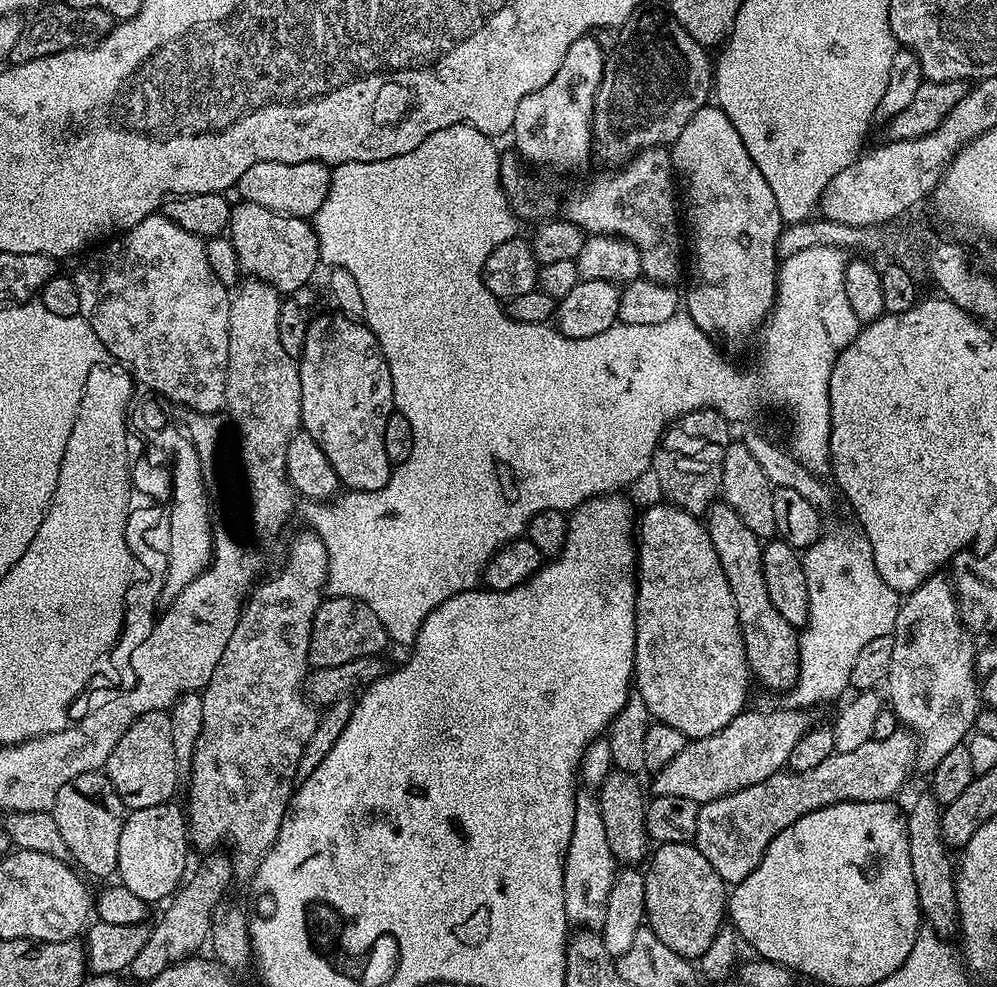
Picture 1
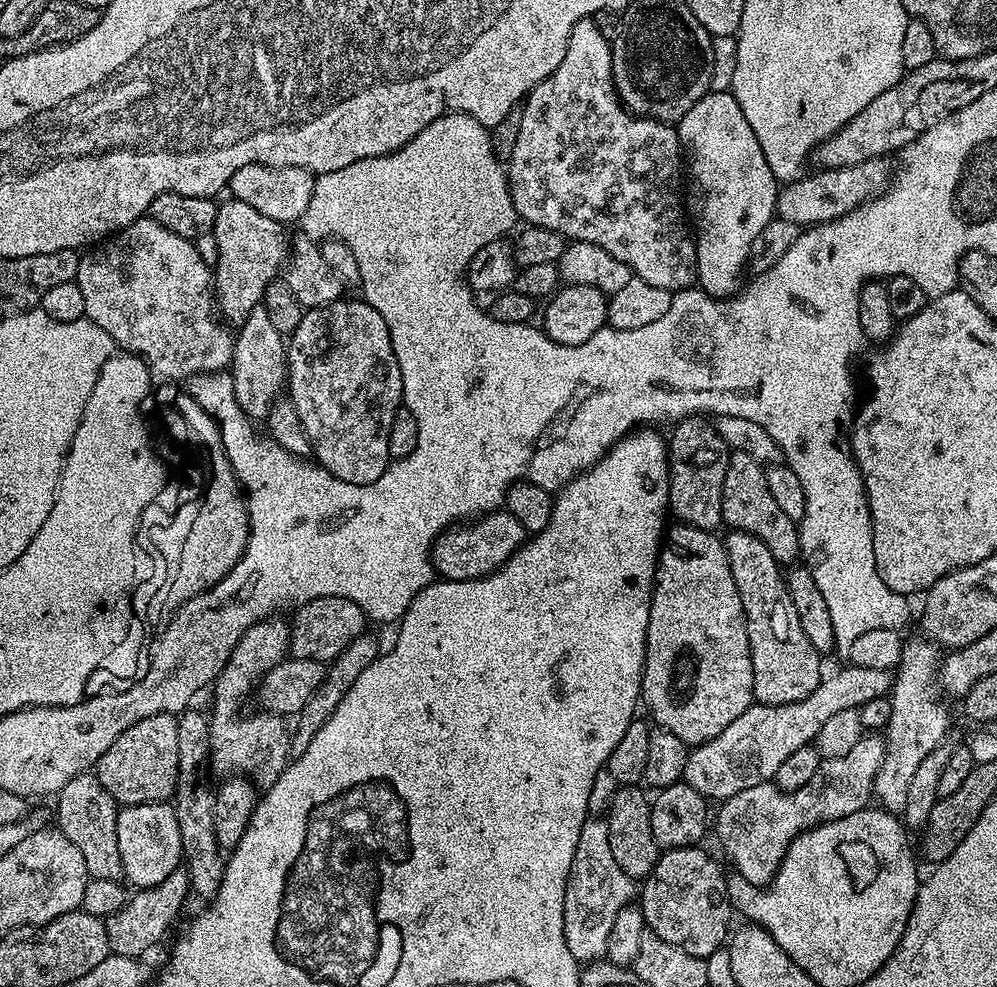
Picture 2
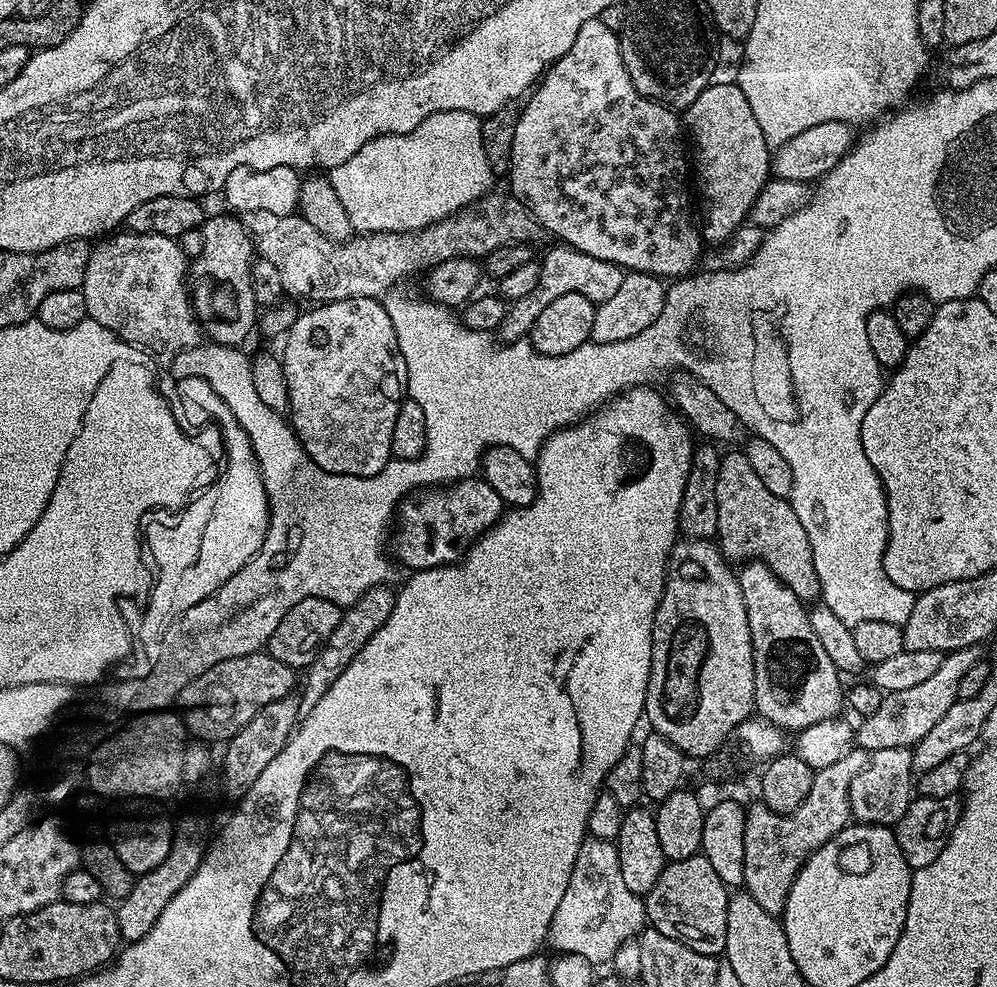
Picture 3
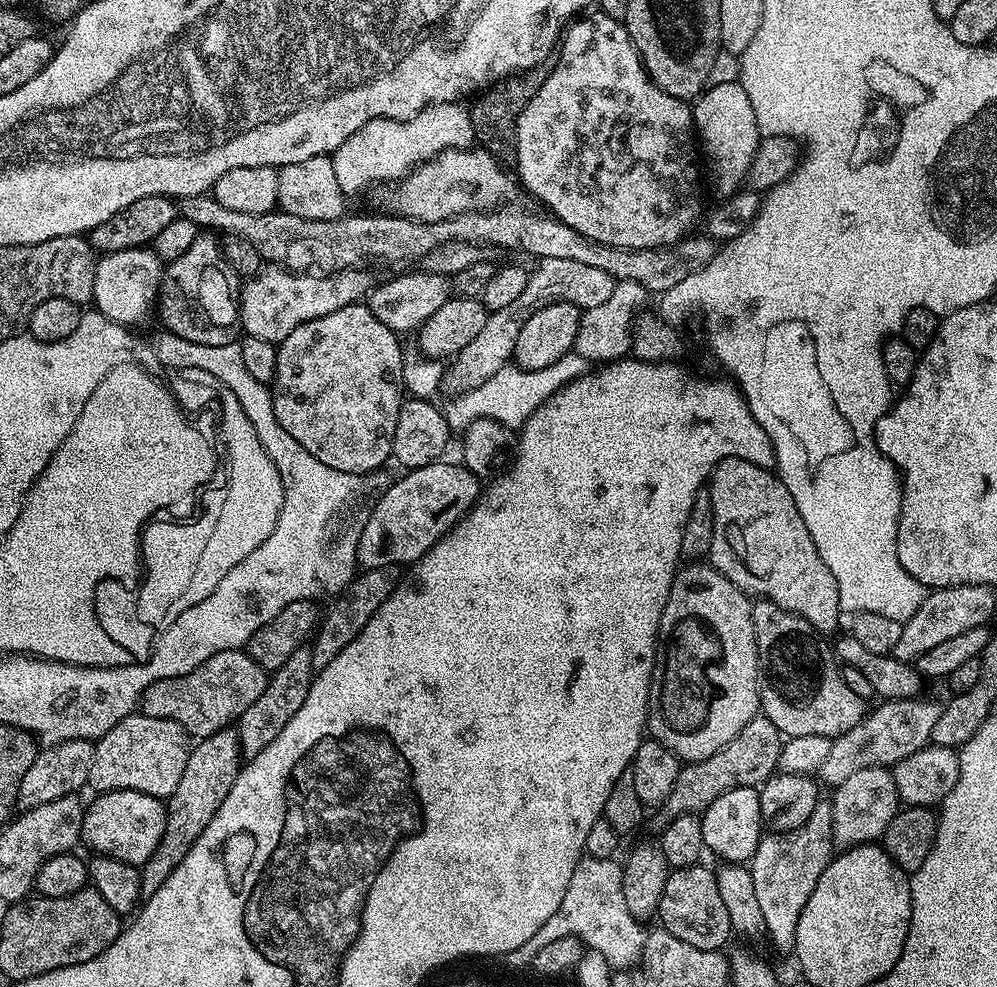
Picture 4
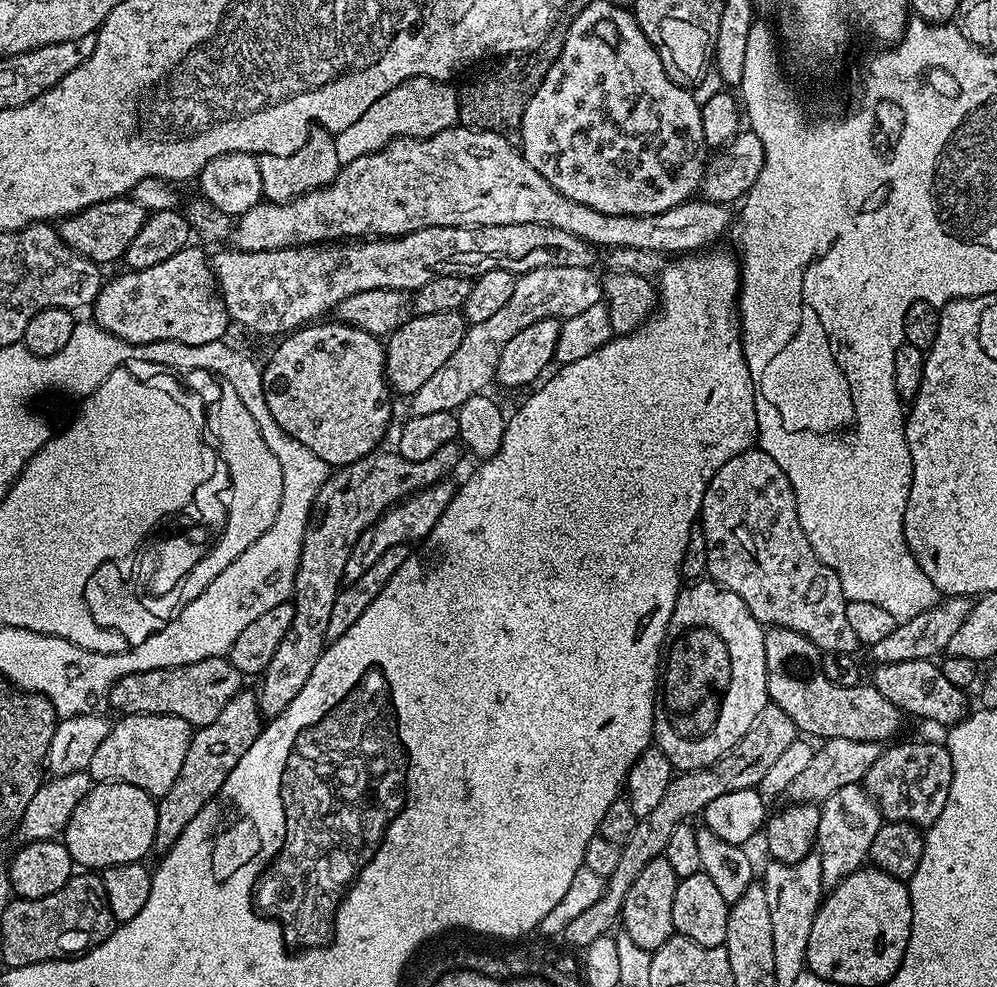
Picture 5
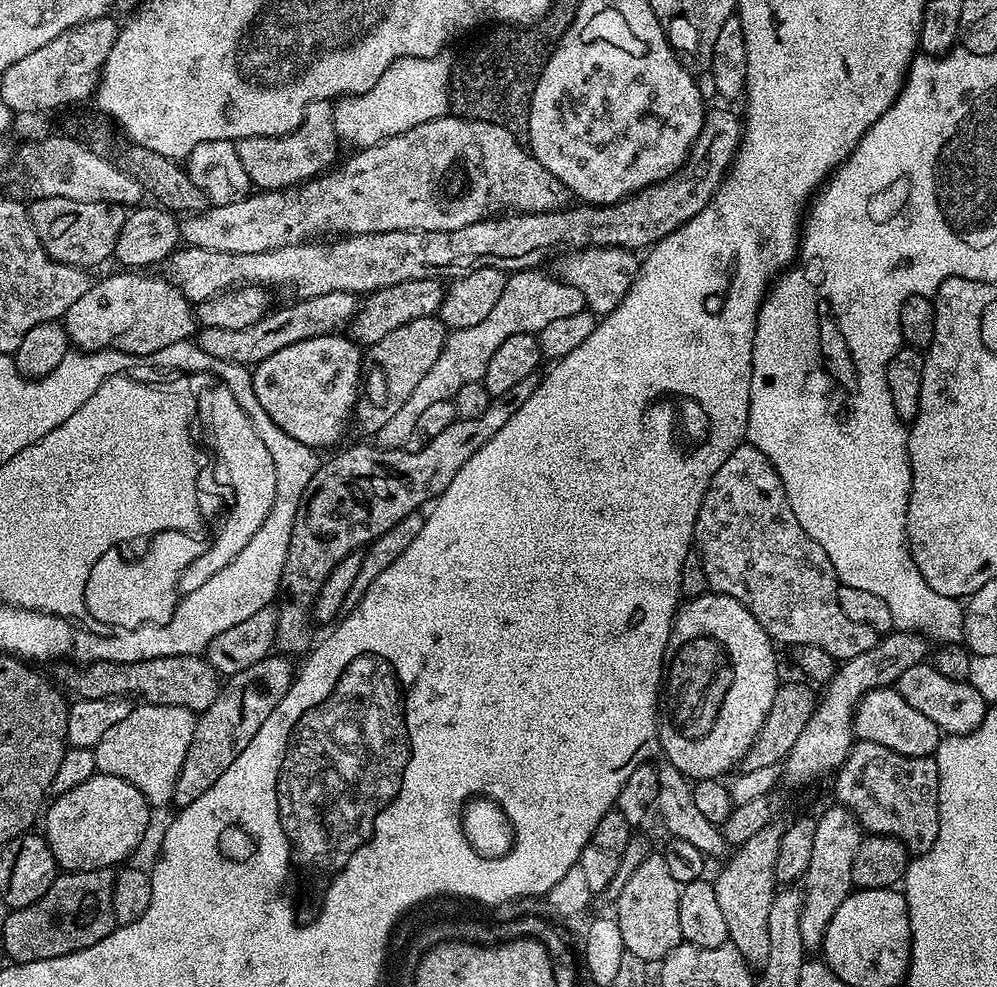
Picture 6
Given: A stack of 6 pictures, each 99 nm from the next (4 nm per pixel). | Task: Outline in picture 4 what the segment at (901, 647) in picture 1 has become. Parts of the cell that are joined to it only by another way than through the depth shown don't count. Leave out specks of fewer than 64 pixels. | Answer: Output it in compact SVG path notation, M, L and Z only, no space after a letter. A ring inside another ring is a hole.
M871 764L869 768L854 770L850 778L834 788L836 797L830 800L832 805L832 843L841 849L851 848L853 844L876 842L884 835L890 822L902 807L902 801L896 793L896 783L892 777L892 768Z

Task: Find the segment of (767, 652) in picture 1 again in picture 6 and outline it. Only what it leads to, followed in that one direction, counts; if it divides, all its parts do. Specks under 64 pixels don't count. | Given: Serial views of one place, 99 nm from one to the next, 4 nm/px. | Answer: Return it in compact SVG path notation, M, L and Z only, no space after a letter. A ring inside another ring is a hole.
M895 687L879 688L863 696L856 705L852 730L856 740L878 742L878 746L886 746L886 750L894 750L903 756L932 756L942 739L940 728L934 726L926 714L914 710Z

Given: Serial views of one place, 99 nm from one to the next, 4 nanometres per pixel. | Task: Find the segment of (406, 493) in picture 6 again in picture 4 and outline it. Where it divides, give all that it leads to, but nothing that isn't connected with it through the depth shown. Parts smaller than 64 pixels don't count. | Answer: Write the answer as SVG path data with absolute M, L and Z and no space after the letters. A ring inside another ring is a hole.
M307 647L298 649L290 658L286 658L286 662L282 662L282 666L274 669L269 675L262 698L258 698L258 702L254 702L250 710L242 713L238 721L240 751L245 757L262 754L262 750L266 750L266 746L270 746L270 742L274 742L274 738L282 734L286 722L290 722L290 718L294 718L294 714L302 710L302 702L306 702L313 679L312 653Z

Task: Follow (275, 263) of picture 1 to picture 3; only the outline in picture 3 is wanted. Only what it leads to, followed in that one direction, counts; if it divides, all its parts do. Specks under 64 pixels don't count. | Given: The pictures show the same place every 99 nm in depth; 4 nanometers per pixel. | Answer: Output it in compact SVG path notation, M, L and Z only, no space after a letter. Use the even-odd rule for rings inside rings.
M227 214L228 216L212 216L209 215L207 219L205 219L202 225L202 231L204 233L204 237L202 238L202 246L204 249L200 254L195 256L195 258L191 261L188 274L186 277L186 283L188 286L188 294L192 301L192 308L196 312L196 319L199 320L200 326L203 332L203 335L207 337L211 343L214 344L231 344L233 346L243 345L243 340L247 338L251 332L254 332L254 329L258 324L258 305L256 303L256 299L254 298L254 290L252 289L252 279L250 278L250 270L252 269L252 262L254 259L254 249L252 247L252 240L241 221L237 219L235 215Z

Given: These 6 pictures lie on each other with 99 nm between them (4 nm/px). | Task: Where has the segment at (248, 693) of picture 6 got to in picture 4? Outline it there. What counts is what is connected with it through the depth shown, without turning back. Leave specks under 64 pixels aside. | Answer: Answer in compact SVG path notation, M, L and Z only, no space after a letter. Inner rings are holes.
M229 726L214 734L197 739L191 745L186 762L186 770L182 770L182 778L166 801L166 826L162 834L162 842L158 842L158 850L150 854L150 858L140 868L140 895L147 898L174 874L174 870L188 854L194 842L198 842L198 834L210 826L210 818L218 814L218 806L230 794L230 786L234 786L236 775L242 766L240 738L235 727Z

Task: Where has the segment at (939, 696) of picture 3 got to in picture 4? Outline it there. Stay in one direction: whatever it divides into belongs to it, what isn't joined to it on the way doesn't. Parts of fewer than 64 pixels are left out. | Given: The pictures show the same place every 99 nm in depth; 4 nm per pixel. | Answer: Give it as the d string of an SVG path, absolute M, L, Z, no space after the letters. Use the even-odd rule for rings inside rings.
M903 696L900 700L884 700L876 709L869 711L844 735L832 740L830 755L822 762L819 779L836 787L850 778L854 770L869 768L871 764L894 766L902 758L914 754L931 741L934 722L938 722L941 705L932 700L920 700L916 696Z

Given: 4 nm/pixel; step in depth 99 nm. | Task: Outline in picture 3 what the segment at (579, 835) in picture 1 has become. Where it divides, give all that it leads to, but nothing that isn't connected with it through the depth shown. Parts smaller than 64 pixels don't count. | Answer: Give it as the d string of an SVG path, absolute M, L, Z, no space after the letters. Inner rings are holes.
M585 839L584 845L578 850L578 858L574 858L574 870L570 874L570 882L566 886L566 894L562 894L562 902L558 902L558 910L554 910L554 918L548 927L547 943L553 944L557 948L557 953L567 954L570 956L581 956L591 962L593 966L600 964L607 965L611 961L612 956L626 941L639 937L640 933L646 927L646 913L644 910L644 900L634 895L630 890L626 890L626 882L622 882L622 866L618 862L618 854L616 853L616 845L611 840L593 840Z

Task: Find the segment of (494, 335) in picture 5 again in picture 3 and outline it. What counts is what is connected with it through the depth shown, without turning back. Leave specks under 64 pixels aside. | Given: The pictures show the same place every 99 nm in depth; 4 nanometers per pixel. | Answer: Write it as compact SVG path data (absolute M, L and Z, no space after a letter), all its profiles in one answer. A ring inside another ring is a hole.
M556 246L545 254L544 260L539 261L540 281L530 294L524 298L513 301L505 311L503 322L500 323L498 336L501 336L503 343L512 343L518 339L523 339L534 326L538 314L546 310L554 298L562 298L562 294L577 292L582 294L582 298L590 298L594 305L600 305L608 298L613 297L618 291L618 286L622 285L625 269L619 268L614 262L606 262L602 258L594 258L590 254L578 251L577 248L567 246Z

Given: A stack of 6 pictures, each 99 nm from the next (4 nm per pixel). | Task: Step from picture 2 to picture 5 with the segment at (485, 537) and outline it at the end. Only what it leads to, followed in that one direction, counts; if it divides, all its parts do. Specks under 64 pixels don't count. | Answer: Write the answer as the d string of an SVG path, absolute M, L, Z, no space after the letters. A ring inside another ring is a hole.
M448 478L439 480L432 487L424 488L421 492L416 492L408 497L408 499L401 500L393 508L389 508L384 515L378 517L360 535L358 542L354 542L354 546L350 550L350 558L346 558L344 580L350 581L362 578L362 574L366 574L366 570L370 570L370 566L374 566L374 562L378 562L378 558L382 558L382 554L386 554L386 550L390 550L390 546L411 545L413 542L419 542L425 536L428 536L430 530L434 530L438 518L442 518L446 506L450 506L452 496L456 492L457 485L455 483L451 484L450 481L451 479Z

